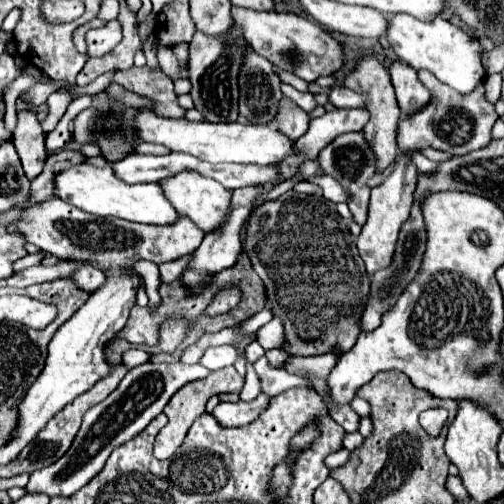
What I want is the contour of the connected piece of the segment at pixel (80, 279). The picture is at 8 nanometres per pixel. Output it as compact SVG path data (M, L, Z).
M86 265L86 267L76 269L72 273L72 279L76 279L76 285L80 285L80 289L94 291L94 287L100 287L100 283L106 281L106 273L92 265Z

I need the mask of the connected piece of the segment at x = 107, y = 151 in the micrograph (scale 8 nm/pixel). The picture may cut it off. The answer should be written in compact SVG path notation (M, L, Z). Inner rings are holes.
M98 93L92 101L92 107L90 109L84 109L80 115L76 115L74 119L74 139L80 141L80 143L90 143L90 141L96 141L100 147L102 147L102 155L110 161L118 161L122 159L124 155L128 155L132 151L132 145L134 145L134 139L132 139L132 125L130 125L130 119L134 117L136 109L132 107L126 107L118 101L112 101L106 97L106 93Z

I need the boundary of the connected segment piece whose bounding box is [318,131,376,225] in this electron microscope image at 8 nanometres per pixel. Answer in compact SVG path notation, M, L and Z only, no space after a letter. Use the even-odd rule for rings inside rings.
M362 131L360 133L344 133L344 135L336 137L334 143L326 145L320 151L318 161L320 161L322 171L326 175L334 177L350 193L350 199L346 203L354 215L354 221L358 225L364 225L366 213L368 213L368 199L370 199L368 181L376 173L376 159L374 159L374 151L370 151L370 145L366 143L366 137L362 135Z

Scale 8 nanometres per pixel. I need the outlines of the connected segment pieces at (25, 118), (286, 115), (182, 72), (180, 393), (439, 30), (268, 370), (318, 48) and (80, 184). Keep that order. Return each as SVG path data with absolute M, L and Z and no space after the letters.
M22 109L18 113L18 123L14 129L12 143L22 159L22 167L30 179L34 179L46 161L46 147L44 147L44 131L40 121L32 109Z
M284 97L280 101L280 107L278 107L276 123L278 123L278 129L284 135L290 135L290 139L298 139L298 137L302 137L306 133L308 123L310 123L310 117L300 107L292 105L290 99Z
M158 46L157 58L162 71L172 79L188 78L188 63L182 66L171 47Z
M220 369L220 371L214 371L210 373L208 377L204 379L198 379L198 381L192 381L192 383L186 383L182 389L178 389L174 395L172 395L170 401L165 406L163 412L168 417L168 423L160 429L153 446L153 454L158 459L169 459L174 455L176 449L180 447L182 439L186 437L186 431L190 429L192 421L202 415L205 412L206 401L212 397L212 395L220 395L220 393L238 393L242 389L242 381L240 381L240 375L236 371L232 373L226 373L226 369Z
M386 15L388 29L386 29L386 39L394 47L396 55L412 65L414 69L428 69L432 71L442 83L450 85L458 93L470 93L486 75L480 55L480 43L476 37L466 35L460 27L452 25L450 21L442 19L440 15L434 17L430 23L414 19L412 15Z
M266 357L258 359L258 361L254 363L254 369L256 369L258 377L260 377L262 391L264 391L266 395L270 395L270 397L280 395L282 391L292 389L292 387L308 387L308 389L312 389L312 385L306 383L306 379L296 377L296 375L290 375L290 373L286 373L286 371L282 371L282 369L270 367Z
M232 7L230 15L238 27L244 29L244 39L252 45L252 49L274 63L280 69L294 73L300 79L316 81L320 75L332 75L342 65L342 49L336 39L332 39L318 23L304 19L294 13L278 13L278 11L254 11Z
M80 163L70 167L70 171L60 171L54 175L54 197L86 211L92 215L102 217L120 217L138 223L152 223L152 225L168 225L178 219L176 209L170 201L162 195L156 183L136 183L128 185L114 177L110 167L94 167L90 163Z

